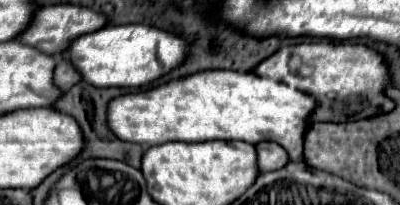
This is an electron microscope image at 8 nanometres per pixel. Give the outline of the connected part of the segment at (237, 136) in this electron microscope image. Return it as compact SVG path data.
M201 71L191 77L183 77L177 81L169 81L155 89L143 93L131 93L117 97L109 103L109 127L121 141L139 143L143 147L163 145L169 141L183 143L203 143L203 141L245 141L257 145L261 141L279 143L293 161L303 159L303 141L309 127L309 115L315 111L315 97L293 89L281 81L263 79L255 73L239 73L239 71Z

